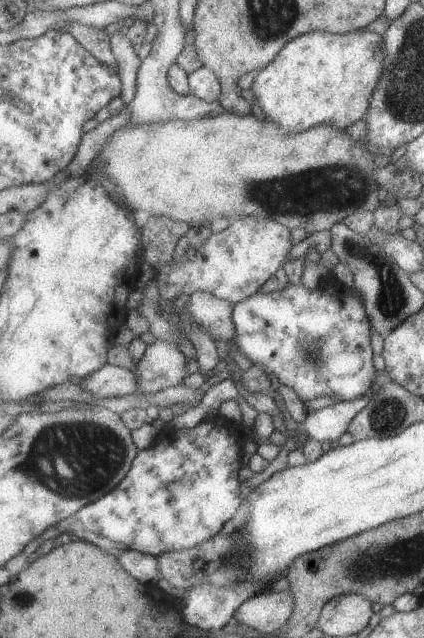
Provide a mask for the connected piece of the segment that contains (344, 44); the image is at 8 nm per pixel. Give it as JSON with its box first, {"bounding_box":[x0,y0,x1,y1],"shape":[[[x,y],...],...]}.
{"bounding_box":[250,28,384,135],"shape":[[[368,28],[341,35],[318,31],[303,34],[303,38],[287,42],[278,57],[258,72],[254,84],[250,87],[255,95],[252,104],[259,105],[265,117],[279,129],[286,131],[287,135],[303,133],[324,123],[332,125],[335,129],[346,130],[361,121],[369,109],[371,96],[382,74],[384,60],[382,47],[382,36],[371,32]]]}

